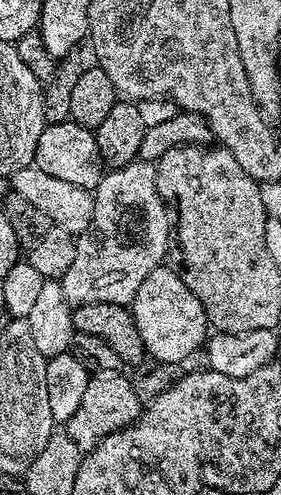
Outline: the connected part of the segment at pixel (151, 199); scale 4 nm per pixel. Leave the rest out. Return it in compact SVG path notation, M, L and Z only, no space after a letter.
M137 159L131 165L105 172L94 190L94 219L88 230L76 237L74 263L70 263L70 271L59 278L69 305L118 303L131 306L134 295L138 295L138 287L142 287L142 279L146 279L150 271L161 268L163 261L160 260L168 253L170 209L164 205L167 204L156 186L156 167L153 162Z

